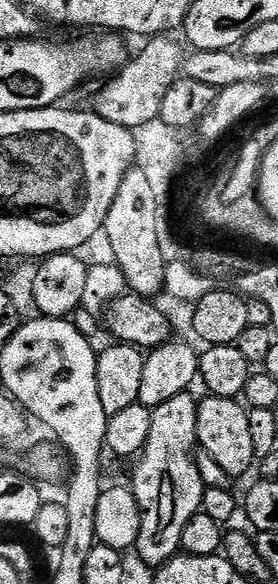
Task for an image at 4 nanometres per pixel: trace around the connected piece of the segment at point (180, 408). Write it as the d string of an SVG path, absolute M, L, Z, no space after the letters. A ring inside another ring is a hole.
M188 392L173 396L152 409L149 440L134 463L135 475L129 481L129 488L135 493L137 508L141 512L141 532L133 550L139 553L145 565L152 568L164 566L180 553L181 532L185 530L185 524L200 513L203 504L205 487L193 457L197 446L195 433L199 411L199 402L193 395Z

